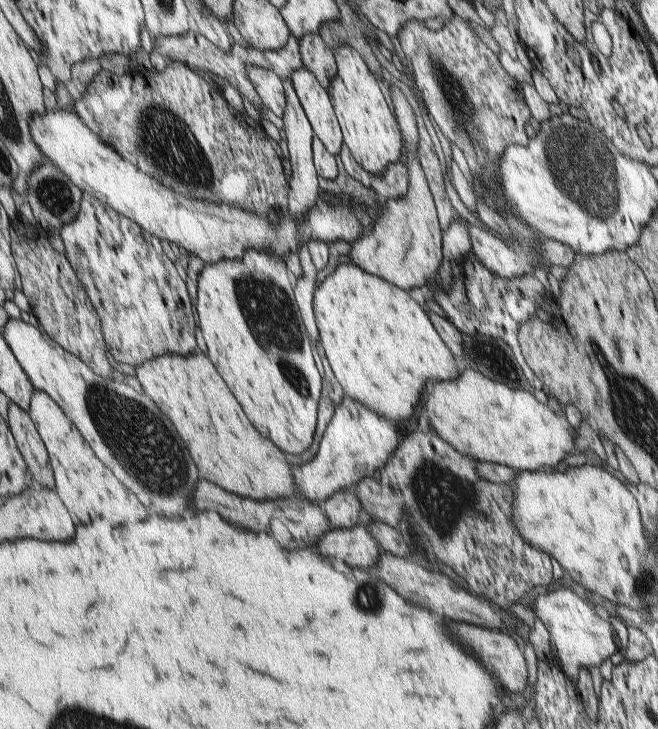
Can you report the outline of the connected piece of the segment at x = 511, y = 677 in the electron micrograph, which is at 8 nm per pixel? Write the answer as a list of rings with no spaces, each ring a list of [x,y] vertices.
[[[448,620],[448,626],[450,626],[450,630],[454,630],[454,636],[462,644],[466,644],[480,658],[480,662],[484,662],[486,670],[490,670],[496,676],[498,686],[502,687],[507,697],[509,692],[522,692],[526,688],[526,684],[528,684],[526,660],[524,660],[524,654],[522,654],[520,646],[516,644],[516,640],[512,636],[508,636],[508,632],[502,634],[498,630],[488,630],[488,628],[482,628],[481,626],[464,624],[464,622],[452,622],[452,620]]]

